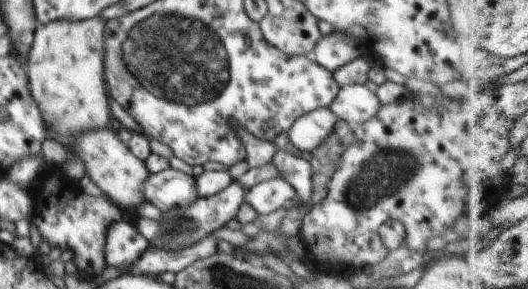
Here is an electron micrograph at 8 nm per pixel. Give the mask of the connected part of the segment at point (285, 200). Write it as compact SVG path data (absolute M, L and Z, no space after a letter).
M278 176L252 186L245 194L245 201L259 214L271 214L280 208L286 208L294 195L294 187Z

